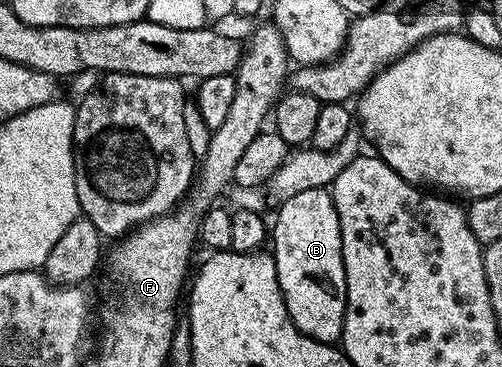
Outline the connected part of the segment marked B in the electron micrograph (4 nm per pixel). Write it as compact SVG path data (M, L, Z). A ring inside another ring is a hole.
M316 188L315 190L303 190L303 194L295 194L295 198L287 198L287 202L283 202L280 208L276 209L275 217L277 221L271 224L271 244L273 240L273 248L271 247L271 255L275 266L277 267L277 277L279 278L279 286L281 293L285 299L285 305L289 311L289 317L293 319L293 324L298 332L307 334L311 338L315 338L324 344L333 344L340 341L341 331L343 330L343 322L345 321L345 299L347 298L347 282L345 281L345 267L343 266L343 250L341 249L341 227L339 226L339 214L335 210L335 202L332 195L326 189Z

